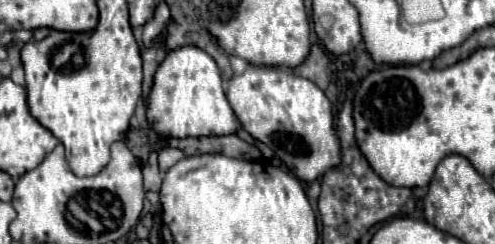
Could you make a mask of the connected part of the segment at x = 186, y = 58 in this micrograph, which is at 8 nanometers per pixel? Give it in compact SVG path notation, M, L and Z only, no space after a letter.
M191 45L167 53L155 73L147 107L147 123L155 133L179 139L231 135L239 131L239 121L223 93L221 73L211 55Z

